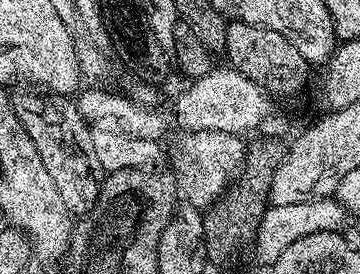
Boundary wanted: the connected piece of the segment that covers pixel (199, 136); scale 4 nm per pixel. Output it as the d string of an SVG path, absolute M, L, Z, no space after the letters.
M220 130L183 131L180 136L168 148L168 160L174 163L172 171L178 182L178 195L191 208L211 208L241 173L246 162L247 141L241 135Z

